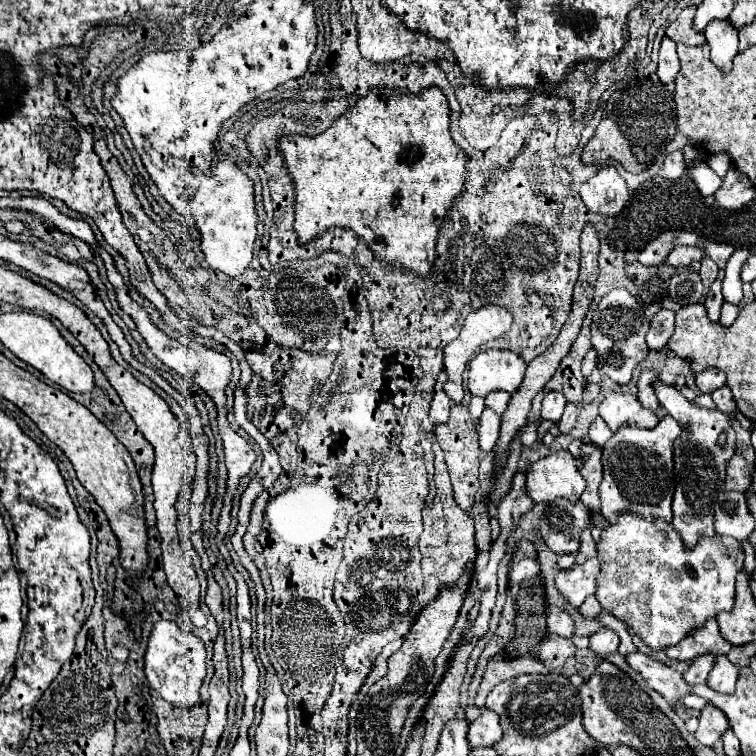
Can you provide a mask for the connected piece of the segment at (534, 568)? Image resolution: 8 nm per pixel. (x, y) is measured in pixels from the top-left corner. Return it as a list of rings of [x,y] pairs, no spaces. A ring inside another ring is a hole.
[[[522,558],[520,562],[514,562],[510,566],[510,576],[508,580],[510,582],[522,582],[526,578],[536,578],[540,574],[540,566],[536,560],[530,560],[530,558]]]

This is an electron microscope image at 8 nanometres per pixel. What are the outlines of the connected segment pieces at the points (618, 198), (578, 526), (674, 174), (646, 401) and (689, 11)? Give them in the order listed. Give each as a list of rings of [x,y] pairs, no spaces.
[[[606,166],[580,188],[580,198],[590,212],[616,216],[628,202],[628,186],[614,166]]]
[[[556,498],[550,502],[540,518],[540,536],[544,544],[556,554],[576,554],[580,546],[580,532],[588,526],[590,512],[582,502]]]
[[[680,150],[668,154],[664,158],[664,164],[660,168],[660,176],[666,178],[666,180],[678,180],[684,176],[684,170],[686,170],[686,162],[684,162],[684,154]]]
[[[644,370],[640,380],[638,380],[638,400],[644,404],[644,408],[652,408],[654,412],[660,408],[656,394],[652,392],[652,380],[656,380],[658,374],[654,370]]]
[[[688,6],[688,8],[684,8],[680,14],[678,14],[678,18],[666,28],[666,36],[670,38],[670,40],[674,40],[676,44],[678,42],[682,42],[682,44],[686,44],[686,46],[700,46],[700,44],[704,44],[706,40],[704,40],[704,34],[700,32],[692,32],[692,16],[694,16],[694,12],[696,12],[696,6]]]

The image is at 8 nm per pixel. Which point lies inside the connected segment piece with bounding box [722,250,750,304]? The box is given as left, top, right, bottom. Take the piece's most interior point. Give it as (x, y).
(731, 286)

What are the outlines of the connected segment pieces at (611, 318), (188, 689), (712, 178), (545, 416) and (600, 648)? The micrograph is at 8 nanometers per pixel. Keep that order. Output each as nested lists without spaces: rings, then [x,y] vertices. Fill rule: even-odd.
[[[616,288],[608,292],[596,306],[592,314],[592,326],[590,326],[590,334],[592,334],[590,340],[592,340],[592,348],[598,354],[598,368],[614,382],[628,384],[634,368],[650,352],[644,340],[648,328],[650,328],[650,322],[644,316],[642,304],[626,288]]]
[[[158,620],[148,636],[144,654],[144,672],[148,684],[170,704],[192,708],[200,700],[200,686],[206,676],[206,648],[202,640],[184,632],[176,622]]]
[[[694,160],[688,166],[688,176],[698,186],[698,190],[700,190],[702,196],[710,196],[710,194],[714,194],[720,188],[720,176],[706,162]]]
[[[546,392],[544,400],[542,400],[542,420],[550,420],[550,422],[558,422],[562,412],[566,406],[566,398],[560,392]]]
[[[600,628],[598,632],[594,632],[590,636],[590,650],[598,656],[598,658],[604,658],[612,652],[618,650],[618,644],[620,644],[620,638],[614,630],[610,628]]]

